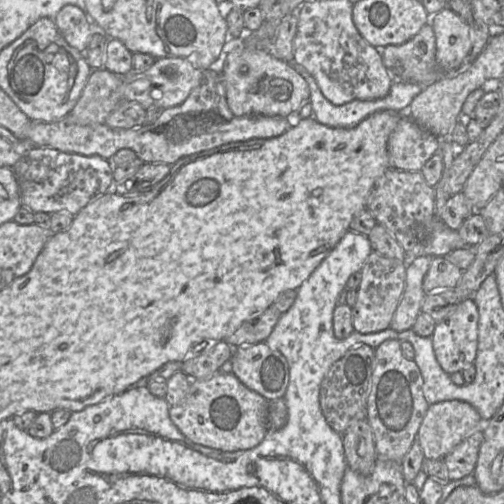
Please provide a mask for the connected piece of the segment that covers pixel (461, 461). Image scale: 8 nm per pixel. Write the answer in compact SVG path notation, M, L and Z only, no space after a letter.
M476 431L442 459L448 469L450 481L464 478L474 472L483 440L483 431Z

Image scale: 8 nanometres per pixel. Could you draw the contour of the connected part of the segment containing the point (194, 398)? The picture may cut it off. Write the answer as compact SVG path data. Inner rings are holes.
M217 372L207 379L191 380L184 400L169 407L169 416L179 431L192 443L222 452L249 450L258 446L266 434L269 401L259 393L247 388L233 373Z

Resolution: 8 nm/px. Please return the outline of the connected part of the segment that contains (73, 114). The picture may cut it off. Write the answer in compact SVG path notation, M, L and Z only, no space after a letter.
M105 68L93 69L83 92L68 114L70 120L78 125L105 124L107 117L123 99L123 75L117 75Z

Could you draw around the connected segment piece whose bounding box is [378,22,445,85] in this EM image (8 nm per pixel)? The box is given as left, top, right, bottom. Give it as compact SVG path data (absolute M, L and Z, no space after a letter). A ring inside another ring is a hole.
M430 22L405 43L378 49L395 80L429 85L445 75L437 65L436 37Z

